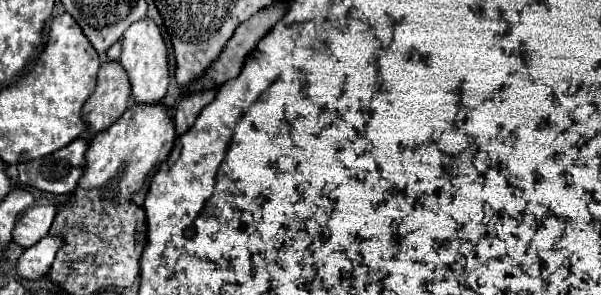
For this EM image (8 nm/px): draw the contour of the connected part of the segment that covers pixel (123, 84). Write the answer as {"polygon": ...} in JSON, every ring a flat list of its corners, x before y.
{"polygon":[[104,59,98,71,96,91,84,105,84,121,88,123,88,139,98,131,108,129,128,107,132,99,132,85,128,85,128,73,120,61]]}

